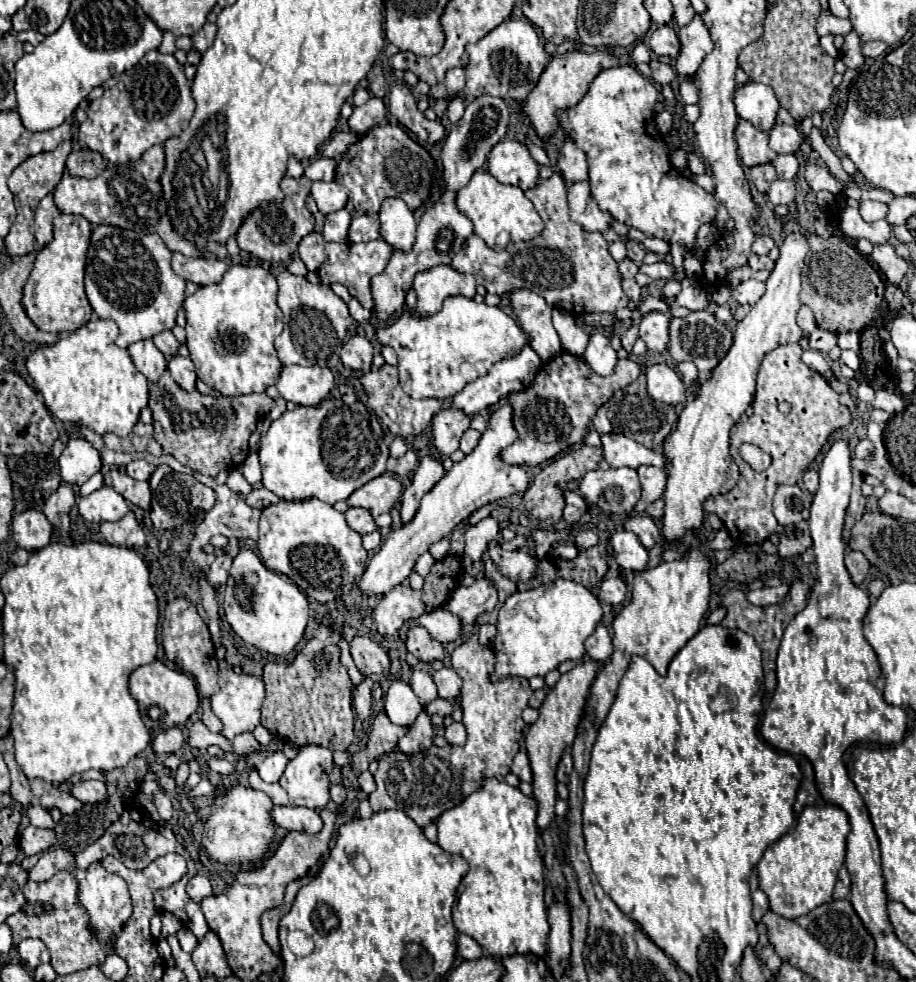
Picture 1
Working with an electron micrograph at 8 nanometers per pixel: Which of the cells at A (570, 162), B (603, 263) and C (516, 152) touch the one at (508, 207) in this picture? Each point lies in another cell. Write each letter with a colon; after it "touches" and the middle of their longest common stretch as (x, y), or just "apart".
A: apart
B: touches (518, 240)
C: touches (502, 182)

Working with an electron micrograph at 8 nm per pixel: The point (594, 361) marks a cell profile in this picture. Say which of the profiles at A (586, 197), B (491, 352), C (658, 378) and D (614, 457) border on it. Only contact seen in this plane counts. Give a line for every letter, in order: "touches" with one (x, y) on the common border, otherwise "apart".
A: apart
B: apart
C: apart
D: apart

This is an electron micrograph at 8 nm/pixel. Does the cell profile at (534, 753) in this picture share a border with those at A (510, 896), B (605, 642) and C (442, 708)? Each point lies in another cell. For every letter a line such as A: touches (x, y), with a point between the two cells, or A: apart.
A: touches (536, 814)
B: touches (595, 660)
C: apart

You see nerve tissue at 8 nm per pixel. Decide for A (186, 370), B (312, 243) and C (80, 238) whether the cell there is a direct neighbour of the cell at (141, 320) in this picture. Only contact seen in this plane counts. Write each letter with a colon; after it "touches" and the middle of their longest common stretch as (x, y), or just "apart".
A: apart
B: apart
C: touches (84, 271)

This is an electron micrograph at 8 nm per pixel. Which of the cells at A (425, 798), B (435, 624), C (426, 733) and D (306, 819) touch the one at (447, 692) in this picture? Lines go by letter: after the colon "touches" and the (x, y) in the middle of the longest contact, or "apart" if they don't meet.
A: touches (457, 674)
B: apart
C: apart
D: apart

